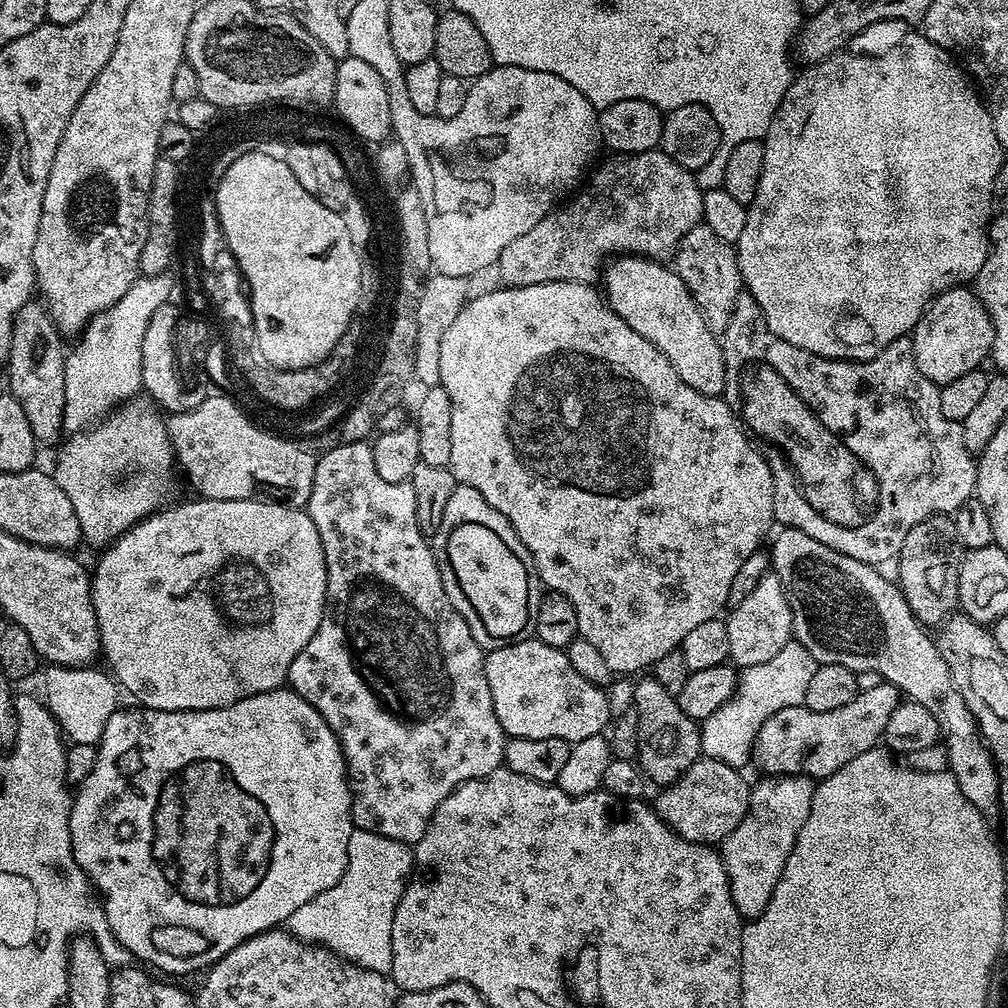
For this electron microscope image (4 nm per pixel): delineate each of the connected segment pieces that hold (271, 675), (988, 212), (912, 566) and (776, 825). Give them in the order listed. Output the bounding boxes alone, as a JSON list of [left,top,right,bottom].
[[91,498,326,712],[734,36,1006,360],[898,515,962,626],[718,775,816,918]]

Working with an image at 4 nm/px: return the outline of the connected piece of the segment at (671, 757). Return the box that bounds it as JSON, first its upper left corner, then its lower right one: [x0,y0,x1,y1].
[633,676,701,786]

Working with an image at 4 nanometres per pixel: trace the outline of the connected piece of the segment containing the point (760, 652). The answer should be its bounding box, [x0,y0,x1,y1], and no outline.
[730,574,793,670]

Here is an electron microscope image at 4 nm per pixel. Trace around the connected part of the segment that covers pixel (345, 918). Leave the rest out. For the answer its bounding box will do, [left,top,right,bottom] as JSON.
[286,831,414,974]

